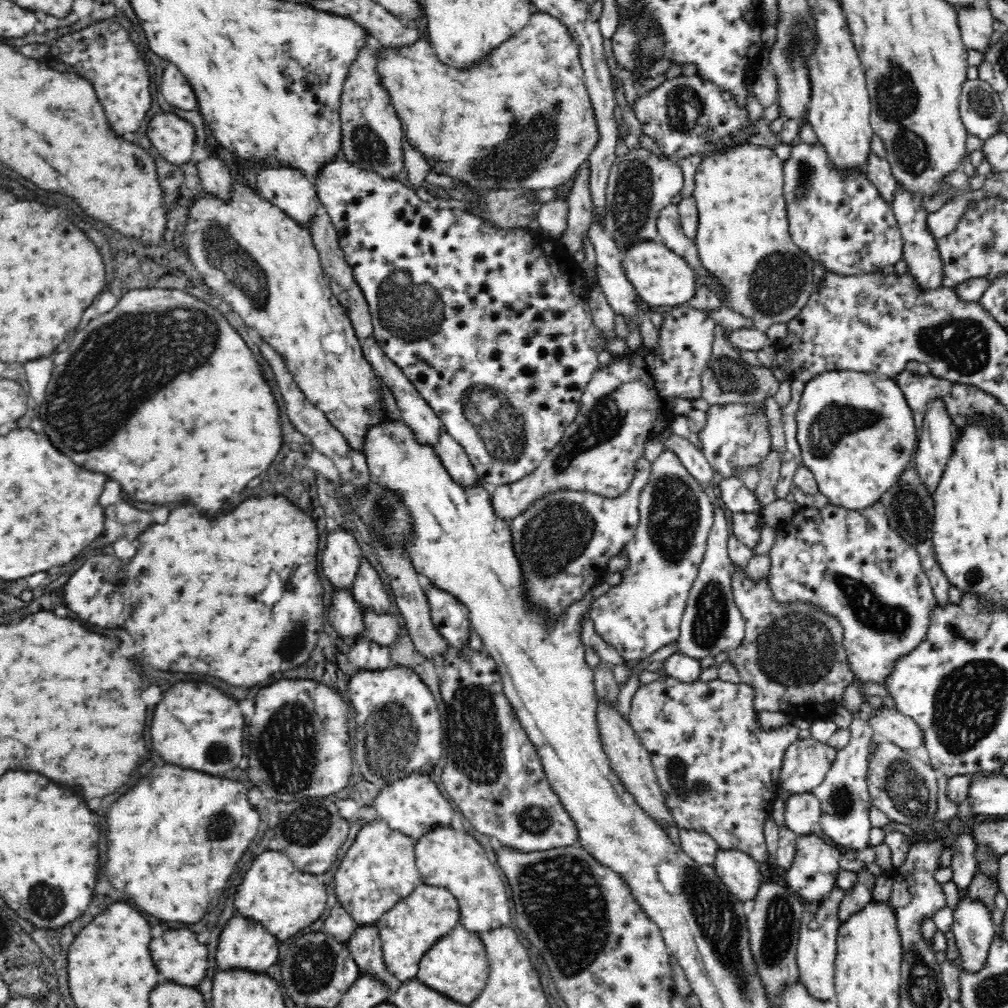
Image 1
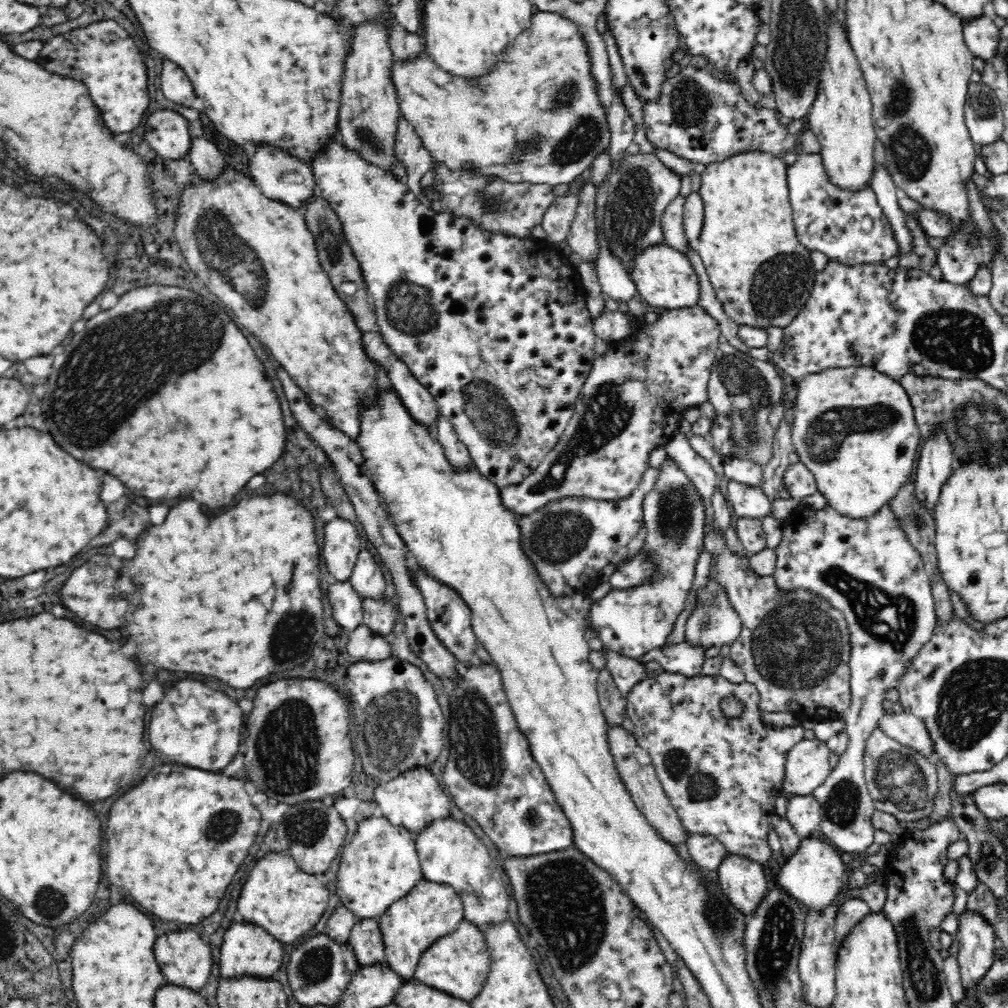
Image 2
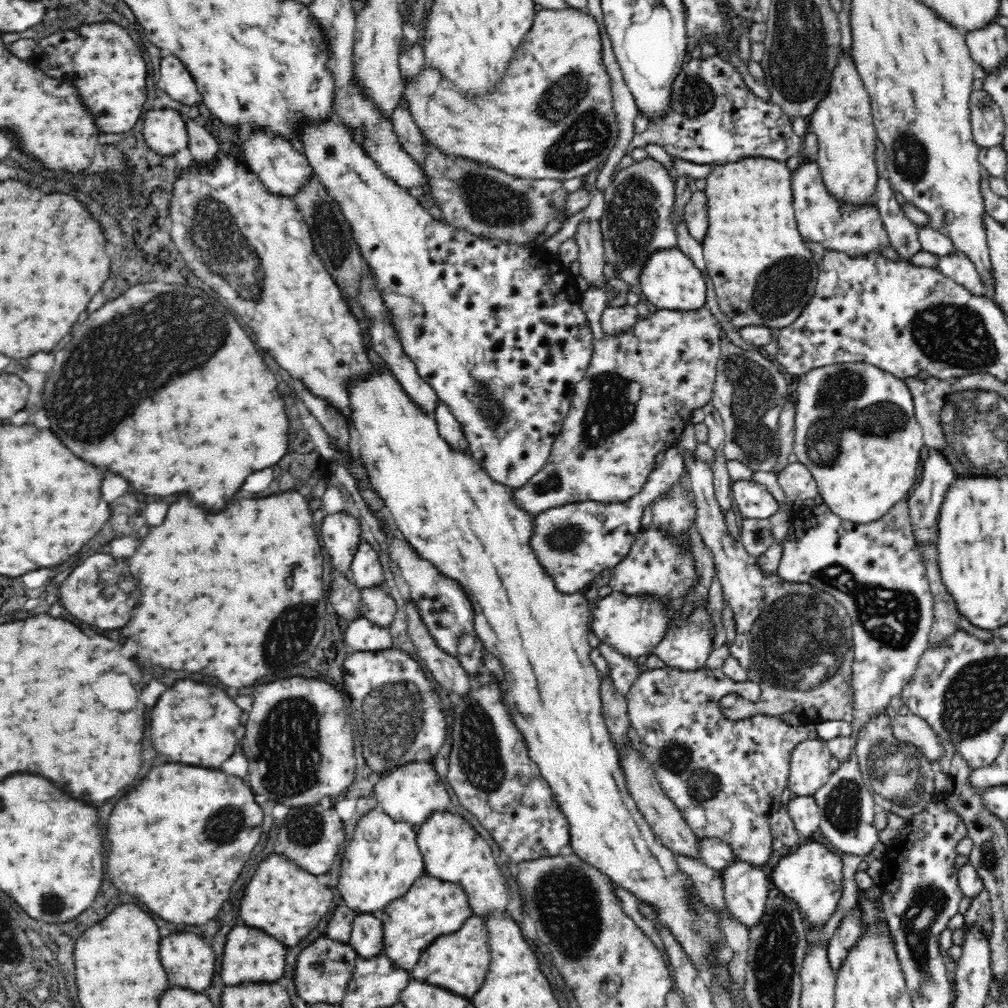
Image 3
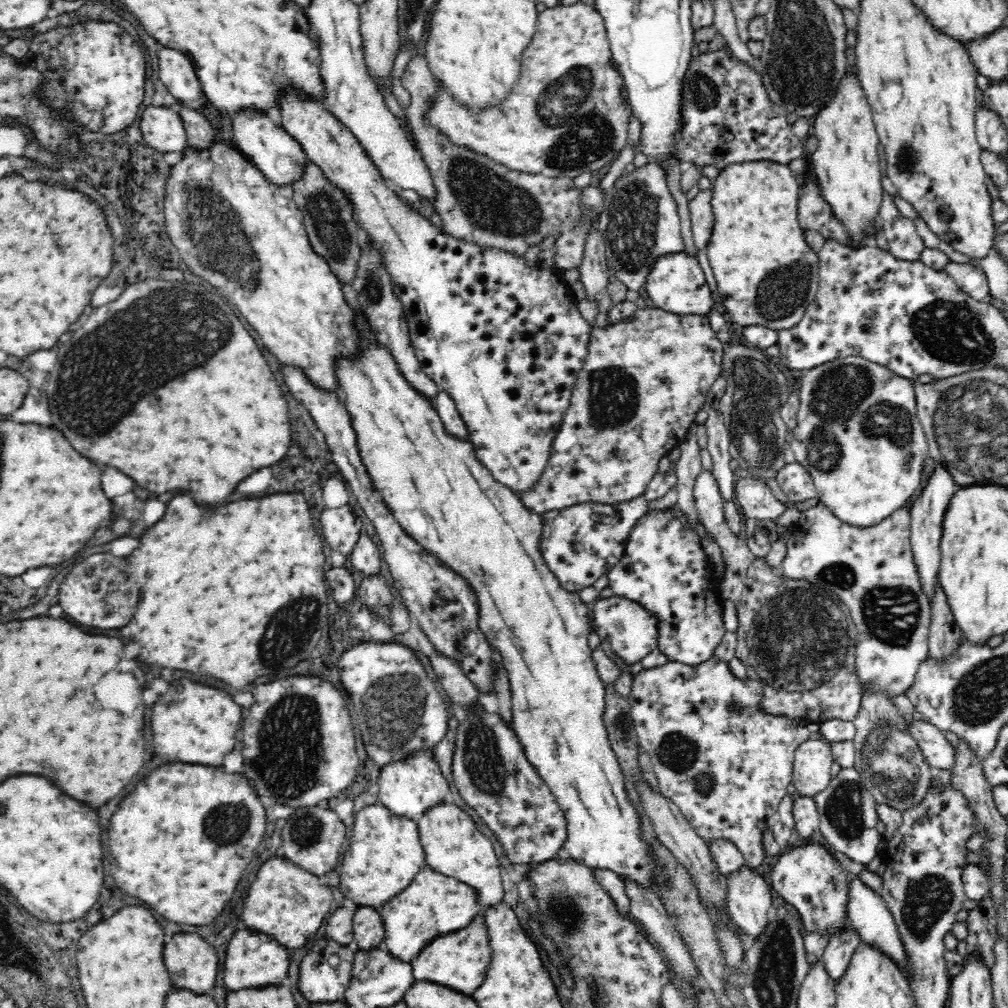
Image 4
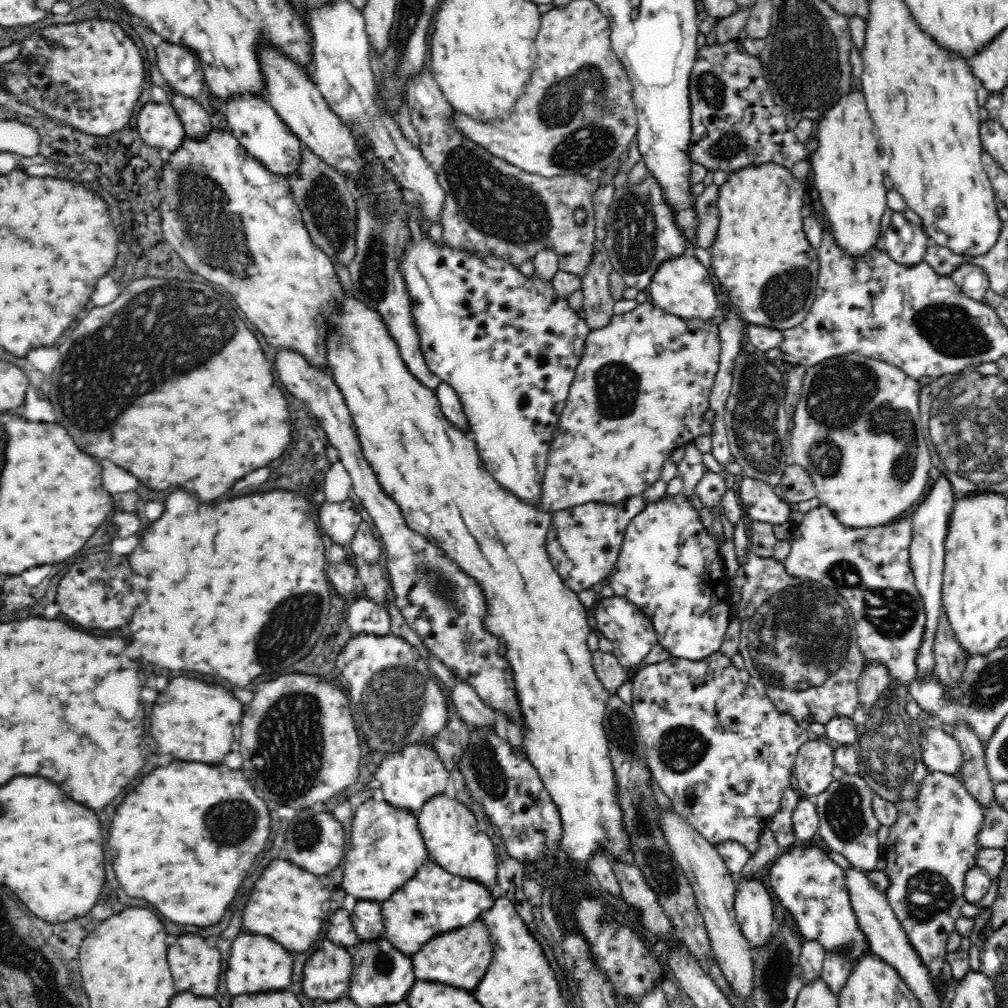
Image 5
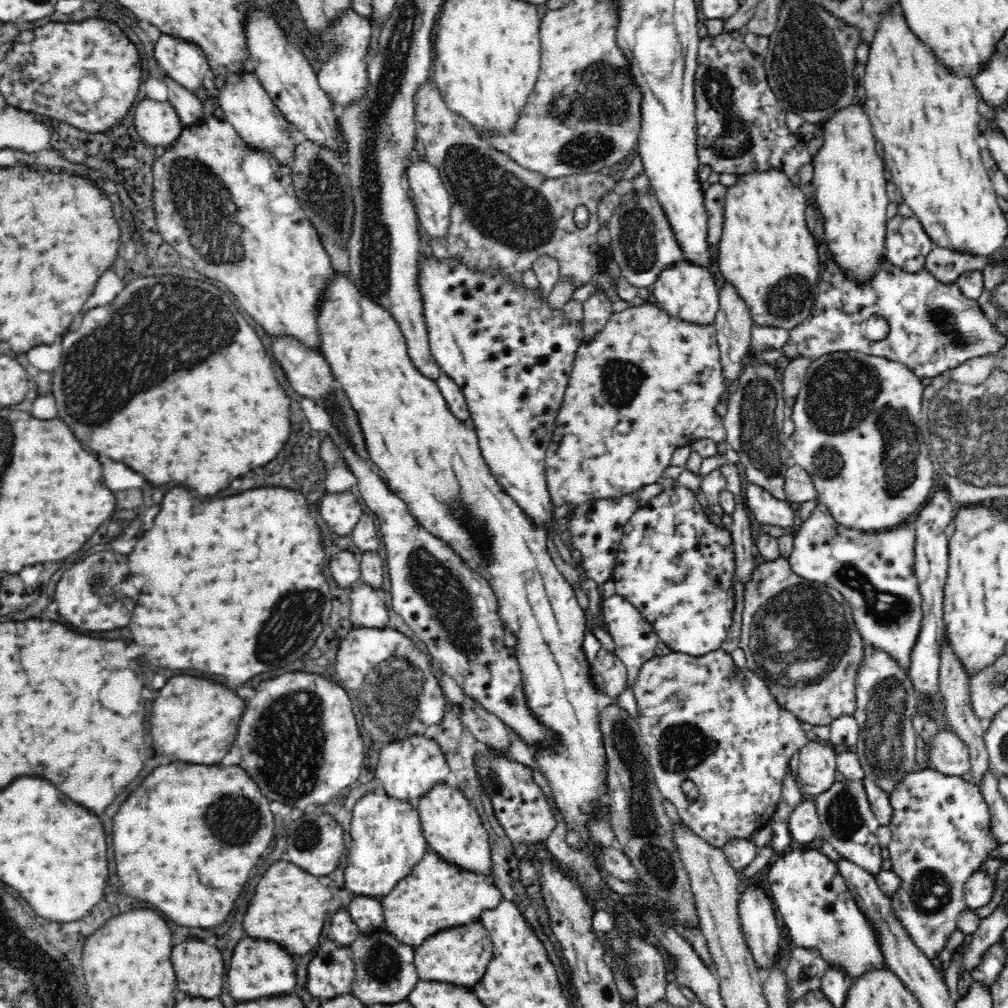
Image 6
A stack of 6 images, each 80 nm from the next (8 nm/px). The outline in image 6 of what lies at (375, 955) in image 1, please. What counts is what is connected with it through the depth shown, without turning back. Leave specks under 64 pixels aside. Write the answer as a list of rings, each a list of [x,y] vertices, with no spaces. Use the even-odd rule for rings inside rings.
[[[354,896],[350,906],[350,916],[360,928],[360,931],[369,933],[370,931],[382,928],[385,916],[381,899],[373,896]]]

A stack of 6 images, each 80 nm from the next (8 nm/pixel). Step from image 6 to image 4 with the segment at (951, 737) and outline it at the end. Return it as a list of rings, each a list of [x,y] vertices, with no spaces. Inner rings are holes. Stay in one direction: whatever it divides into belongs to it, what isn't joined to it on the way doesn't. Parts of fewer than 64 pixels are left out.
[[[926,721],[910,724],[912,736],[920,747],[926,768],[952,770],[956,764],[956,748],[943,731]]]

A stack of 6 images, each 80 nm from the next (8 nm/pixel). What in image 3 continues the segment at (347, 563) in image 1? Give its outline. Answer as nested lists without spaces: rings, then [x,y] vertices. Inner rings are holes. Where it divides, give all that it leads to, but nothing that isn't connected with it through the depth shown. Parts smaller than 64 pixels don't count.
[[[344,510],[322,518],[322,538],[334,569],[344,573],[351,569],[351,560],[362,541],[360,522]]]

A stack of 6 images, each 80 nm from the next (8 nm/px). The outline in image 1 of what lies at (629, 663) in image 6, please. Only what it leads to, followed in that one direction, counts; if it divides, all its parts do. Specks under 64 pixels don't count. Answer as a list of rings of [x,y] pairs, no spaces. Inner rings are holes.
[[[664,450],[651,463],[651,480],[640,494],[640,524],[635,540],[627,546],[629,564],[621,571],[624,582],[610,587],[608,592],[594,599],[587,615],[596,632],[612,646],[623,661],[637,663],[678,640],[688,596],[698,576],[700,564],[707,550],[707,538],[712,524],[713,503],[703,488],[688,474],[675,454]]]

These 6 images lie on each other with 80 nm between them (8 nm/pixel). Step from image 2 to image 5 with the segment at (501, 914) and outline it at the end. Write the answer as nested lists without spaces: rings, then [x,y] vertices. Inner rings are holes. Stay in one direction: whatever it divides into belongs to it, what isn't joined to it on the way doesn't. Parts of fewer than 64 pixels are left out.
[[[444,792],[433,794],[416,815],[431,860],[454,874],[483,882],[498,896],[495,846],[489,835],[480,829],[476,815],[459,798],[450,798]]]

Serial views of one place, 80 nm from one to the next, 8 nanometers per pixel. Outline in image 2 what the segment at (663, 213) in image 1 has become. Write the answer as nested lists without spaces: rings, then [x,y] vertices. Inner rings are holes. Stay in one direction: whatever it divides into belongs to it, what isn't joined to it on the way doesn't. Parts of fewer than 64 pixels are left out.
[[[685,185],[683,191],[679,192],[666,207],[662,216],[662,229],[665,233],[665,245],[668,245],[679,252],[687,253],[689,242],[685,236],[683,225],[683,210],[686,204]]]

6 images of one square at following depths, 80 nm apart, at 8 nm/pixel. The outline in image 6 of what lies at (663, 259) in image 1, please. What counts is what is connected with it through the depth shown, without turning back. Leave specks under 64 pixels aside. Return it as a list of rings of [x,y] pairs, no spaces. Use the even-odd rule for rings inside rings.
[[[686,260],[676,262],[661,272],[652,285],[654,288],[651,288],[651,300],[673,317],[680,317],[686,322],[693,322],[700,326],[714,324],[719,309],[719,290],[706,268],[694,266]]]

